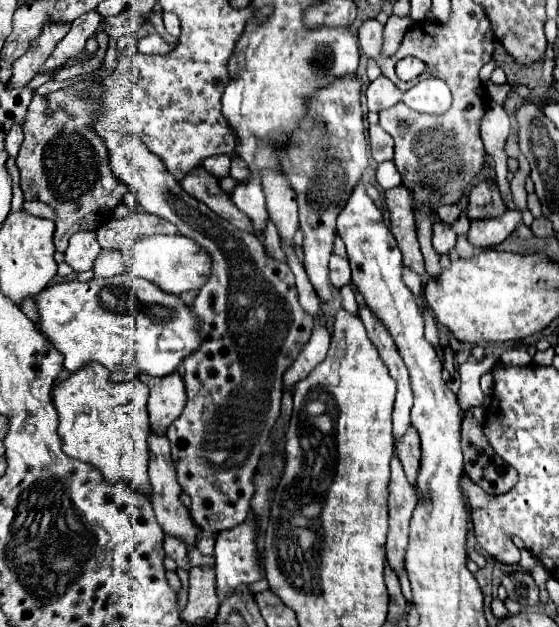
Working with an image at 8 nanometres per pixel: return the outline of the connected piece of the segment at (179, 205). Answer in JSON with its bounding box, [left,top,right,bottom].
[91,34,313,532]

